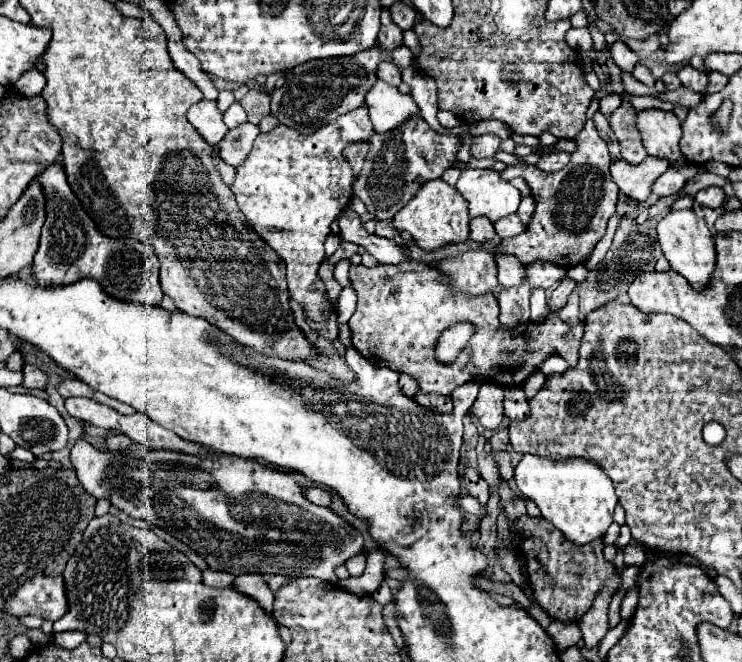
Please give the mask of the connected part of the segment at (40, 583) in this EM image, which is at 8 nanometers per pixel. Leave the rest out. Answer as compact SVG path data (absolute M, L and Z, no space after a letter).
M33 576L27 584L21 584L15 596L7 600L3 612L23 618L23 616L39 616L43 620L59 620L67 614L67 592L63 584L63 576Z

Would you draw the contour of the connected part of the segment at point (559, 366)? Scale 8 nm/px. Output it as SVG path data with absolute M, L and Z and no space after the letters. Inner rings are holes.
M551 356L551 360L545 360L541 366L541 372L545 376L553 376L553 374L563 374L567 370L567 362L563 362L563 358L559 356Z

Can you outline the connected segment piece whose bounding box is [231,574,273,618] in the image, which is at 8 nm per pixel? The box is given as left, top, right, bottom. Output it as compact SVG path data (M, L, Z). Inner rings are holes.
M243 574L243 576L237 576L231 586L237 592L253 598L273 618L273 592L269 590L269 586L265 584L265 580L263 580L261 574Z

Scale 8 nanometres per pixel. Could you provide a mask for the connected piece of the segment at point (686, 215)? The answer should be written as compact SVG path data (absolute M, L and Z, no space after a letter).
M671 210L657 226L659 244L663 250L663 256L667 258L673 272L681 274L693 290L703 292L703 288L713 280L715 272L715 240L705 224L705 220L697 220L693 210Z

